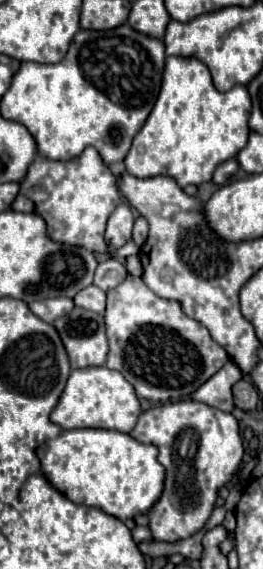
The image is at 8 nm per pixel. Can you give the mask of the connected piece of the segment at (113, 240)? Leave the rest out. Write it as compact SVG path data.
M121 203L117 205L117 209L107 221L105 241L111 247L111 251L117 251L119 247L123 247L131 239L131 231L133 231L133 213L129 205Z

